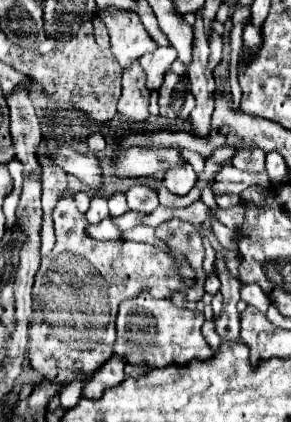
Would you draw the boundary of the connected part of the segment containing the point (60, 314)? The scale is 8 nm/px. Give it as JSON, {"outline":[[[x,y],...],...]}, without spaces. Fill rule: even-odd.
{"outline":[[[60,199],[54,209],[56,245],[46,257],[42,257],[32,293],[34,321],[30,325],[28,361],[42,379],[60,387],[68,385],[76,373],[82,373],[84,379],[90,379],[92,373],[114,355],[114,319],[120,301],[134,299],[142,291],[152,293],[156,299],[170,299],[172,293],[182,293],[186,301],[194,303],[198,303],[204,295],[204,245],[200,233],[190,223],[182,223],[182,253],[186,253],[190,265],[196,271],[194,287],[186,287],[182,283],[174,271],[172,257],[158,247],[124,239],[96,241],[86,235],[86,227],[88,221],[76,209],[74,199]]]}

